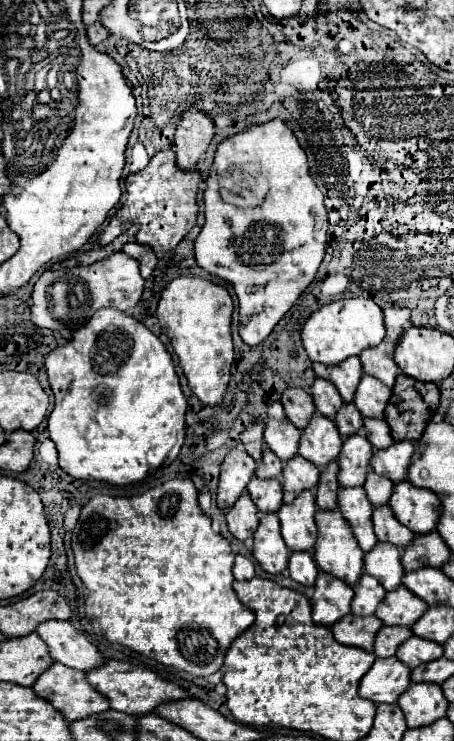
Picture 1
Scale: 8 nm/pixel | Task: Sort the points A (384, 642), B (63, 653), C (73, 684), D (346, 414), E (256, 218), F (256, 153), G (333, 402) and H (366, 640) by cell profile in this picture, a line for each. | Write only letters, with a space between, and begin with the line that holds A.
A
B
C
D
E F
G
H

